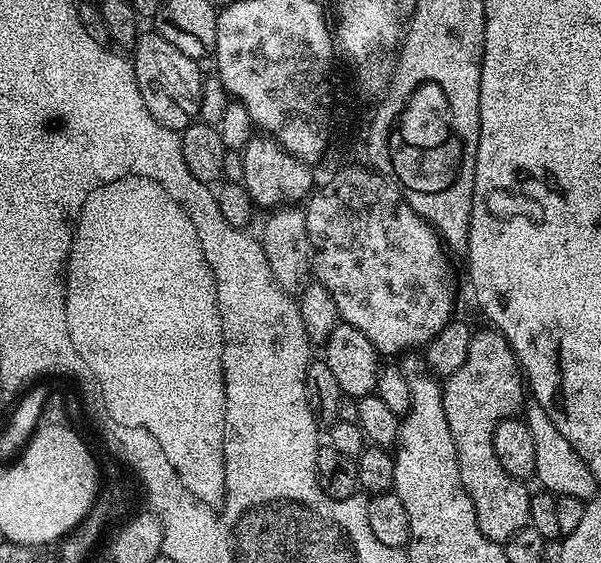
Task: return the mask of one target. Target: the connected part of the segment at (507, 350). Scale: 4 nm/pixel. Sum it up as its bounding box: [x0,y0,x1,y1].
[441,328,532,544]

